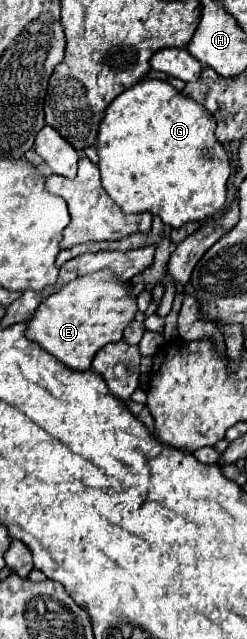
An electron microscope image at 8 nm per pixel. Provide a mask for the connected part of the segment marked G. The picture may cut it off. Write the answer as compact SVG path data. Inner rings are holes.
M143 79L115 97L99 127L97 153L103 187L123 209L123 213L139 213L145 209L157 213L163 223L181 227L189 221L203 223L217 217L227 203L231 167L225 147L215 139L215 117L191 97L181 95L167 81Z

